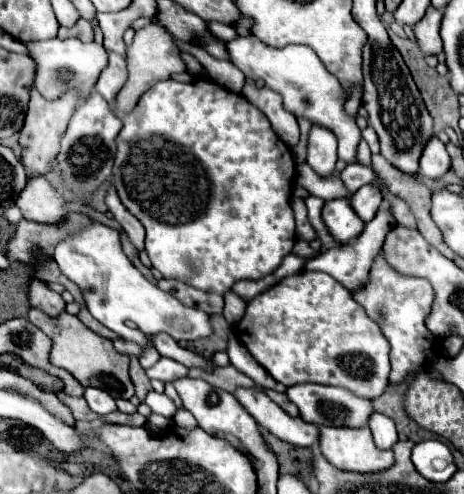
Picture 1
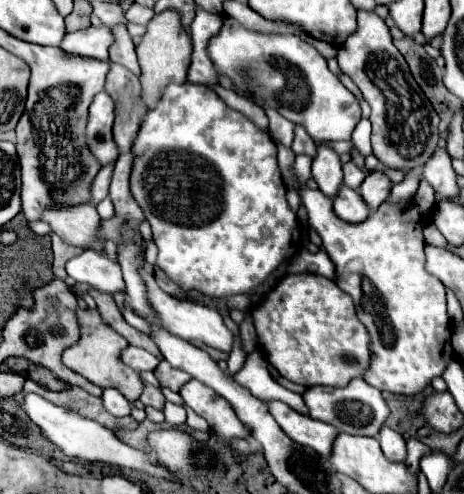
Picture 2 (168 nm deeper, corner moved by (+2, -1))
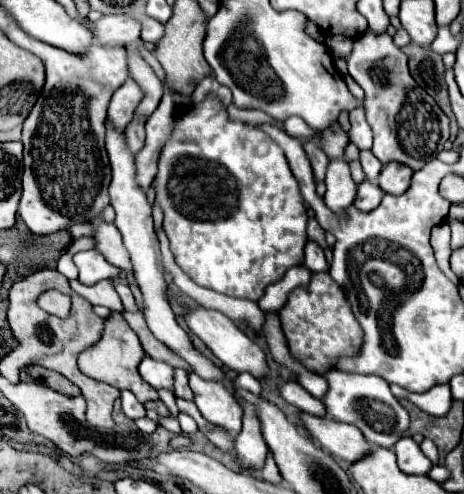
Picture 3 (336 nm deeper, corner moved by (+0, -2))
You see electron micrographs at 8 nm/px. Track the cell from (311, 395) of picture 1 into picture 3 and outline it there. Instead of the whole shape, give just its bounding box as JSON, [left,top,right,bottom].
[322,369,410,447]

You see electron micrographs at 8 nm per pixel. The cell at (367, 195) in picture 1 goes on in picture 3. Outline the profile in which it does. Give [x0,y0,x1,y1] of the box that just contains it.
[378,163,412,195]

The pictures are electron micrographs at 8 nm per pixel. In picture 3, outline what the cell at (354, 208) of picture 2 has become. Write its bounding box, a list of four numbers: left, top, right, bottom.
[354,183,384,211]

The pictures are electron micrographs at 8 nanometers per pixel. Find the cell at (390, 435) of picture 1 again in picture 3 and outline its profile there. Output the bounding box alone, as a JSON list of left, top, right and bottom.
[392,435,432,475]

